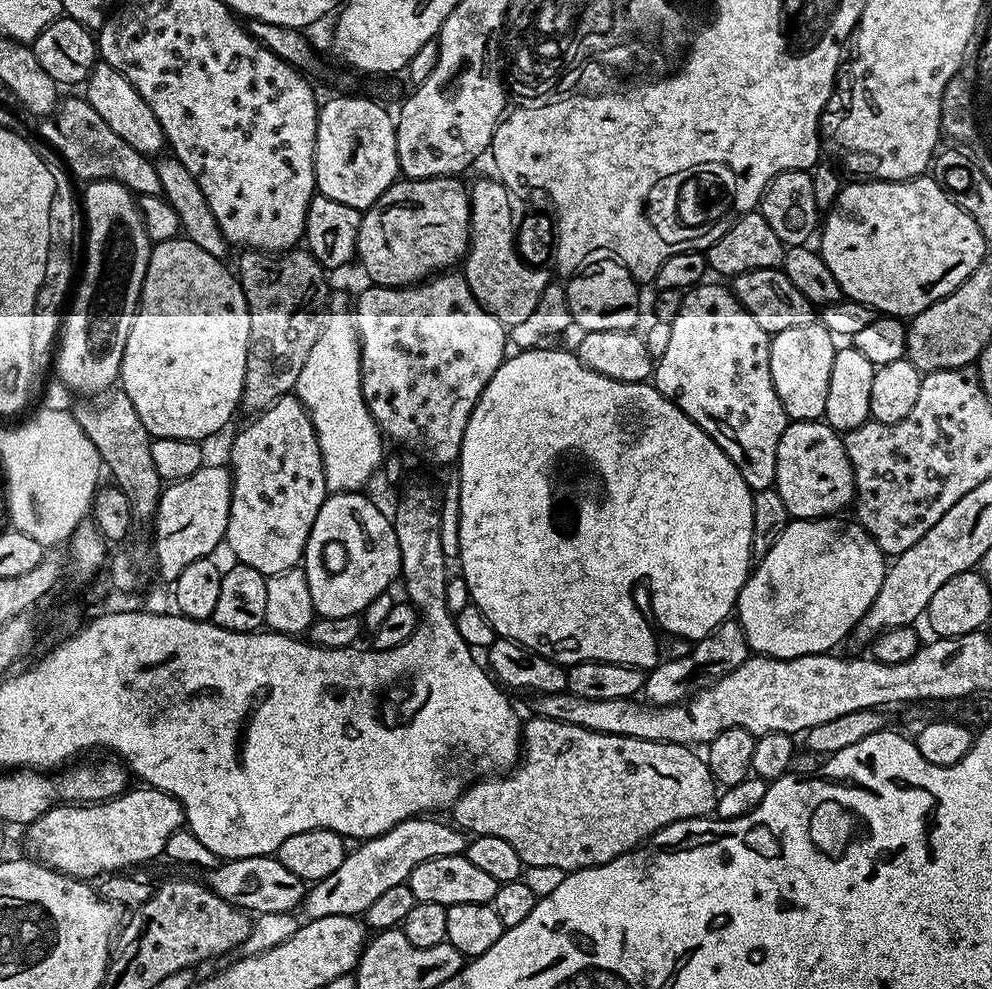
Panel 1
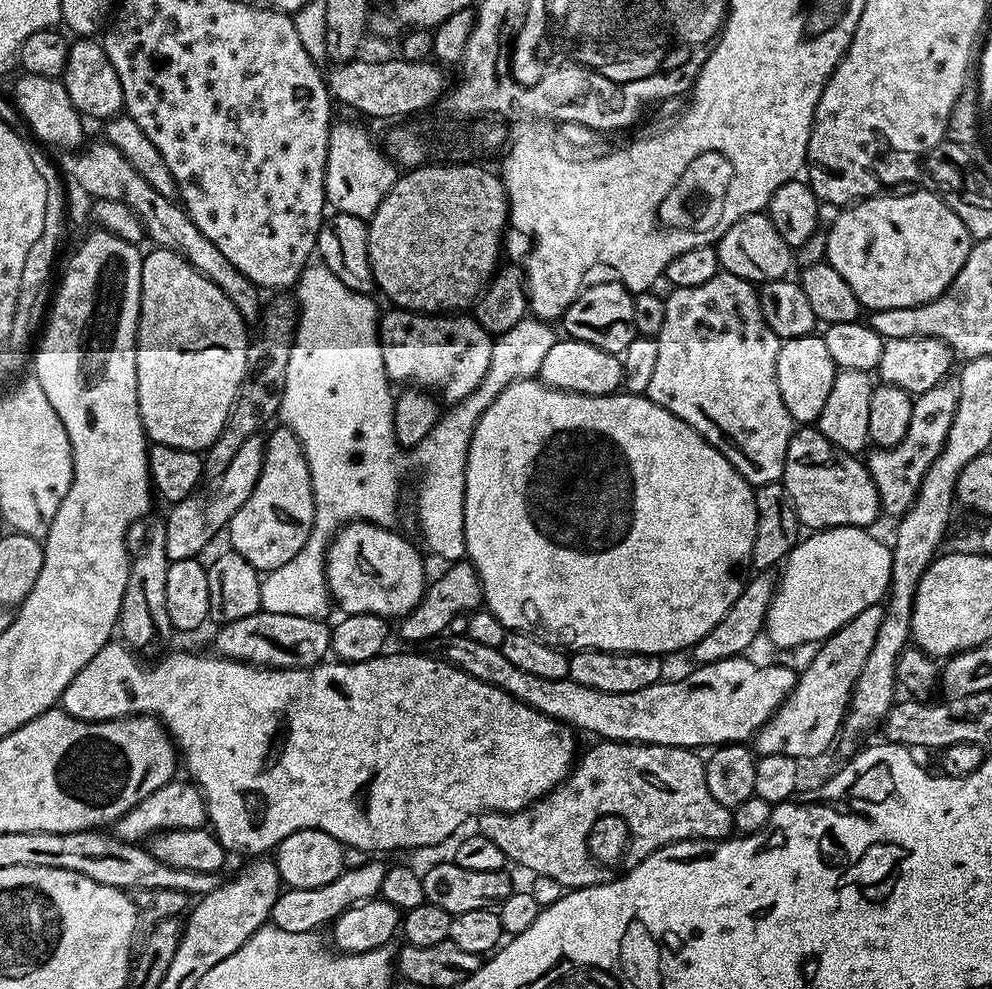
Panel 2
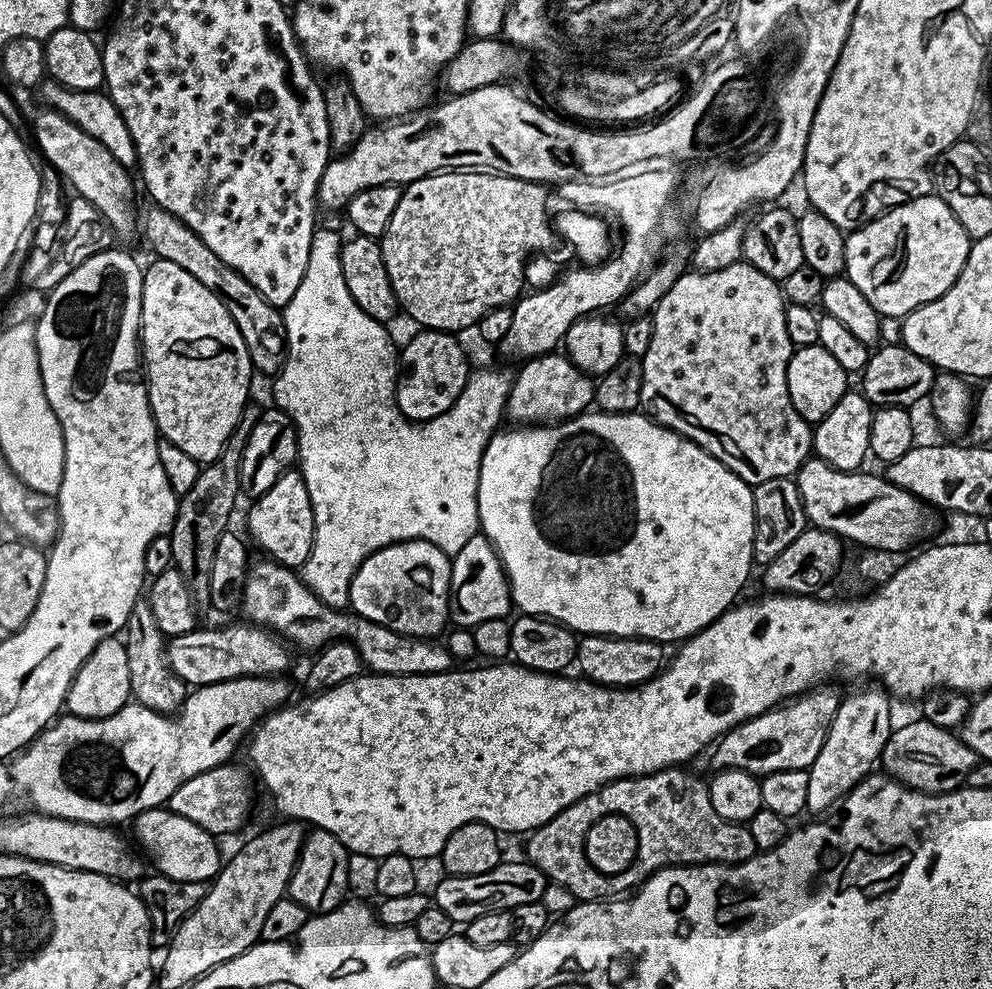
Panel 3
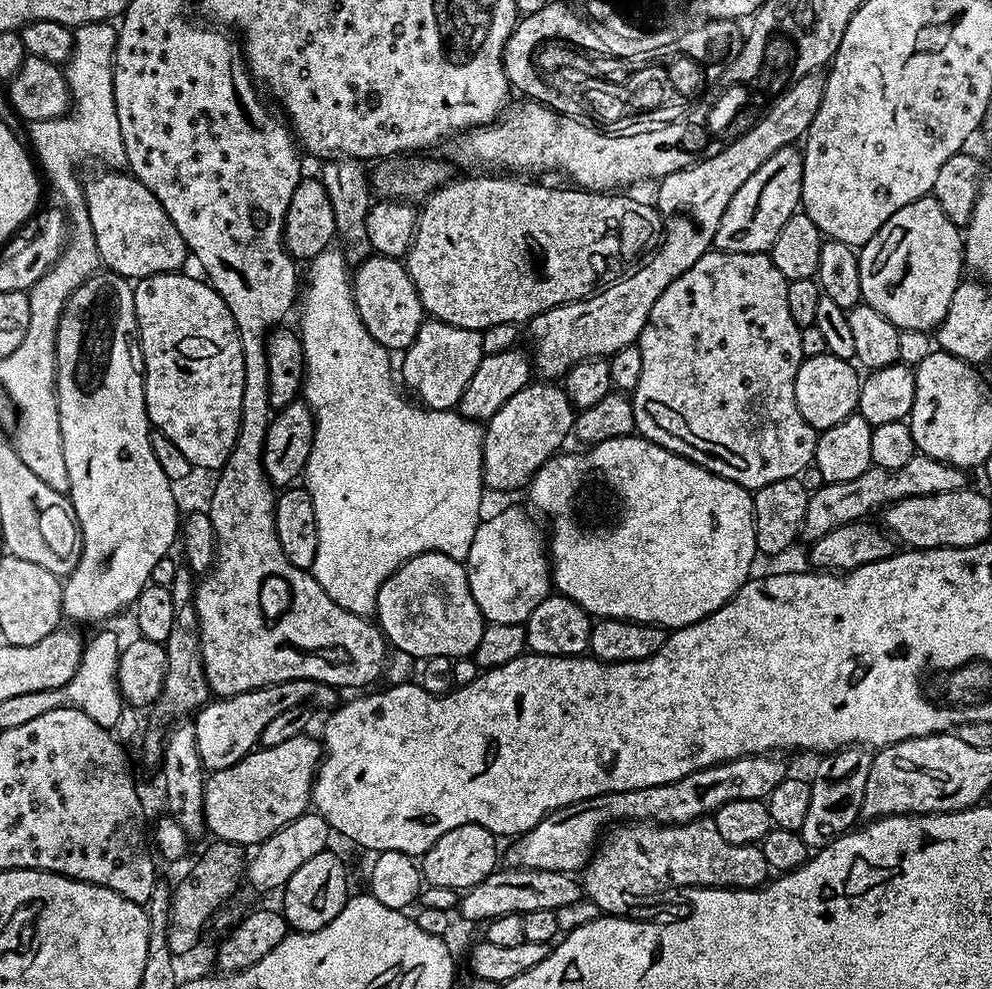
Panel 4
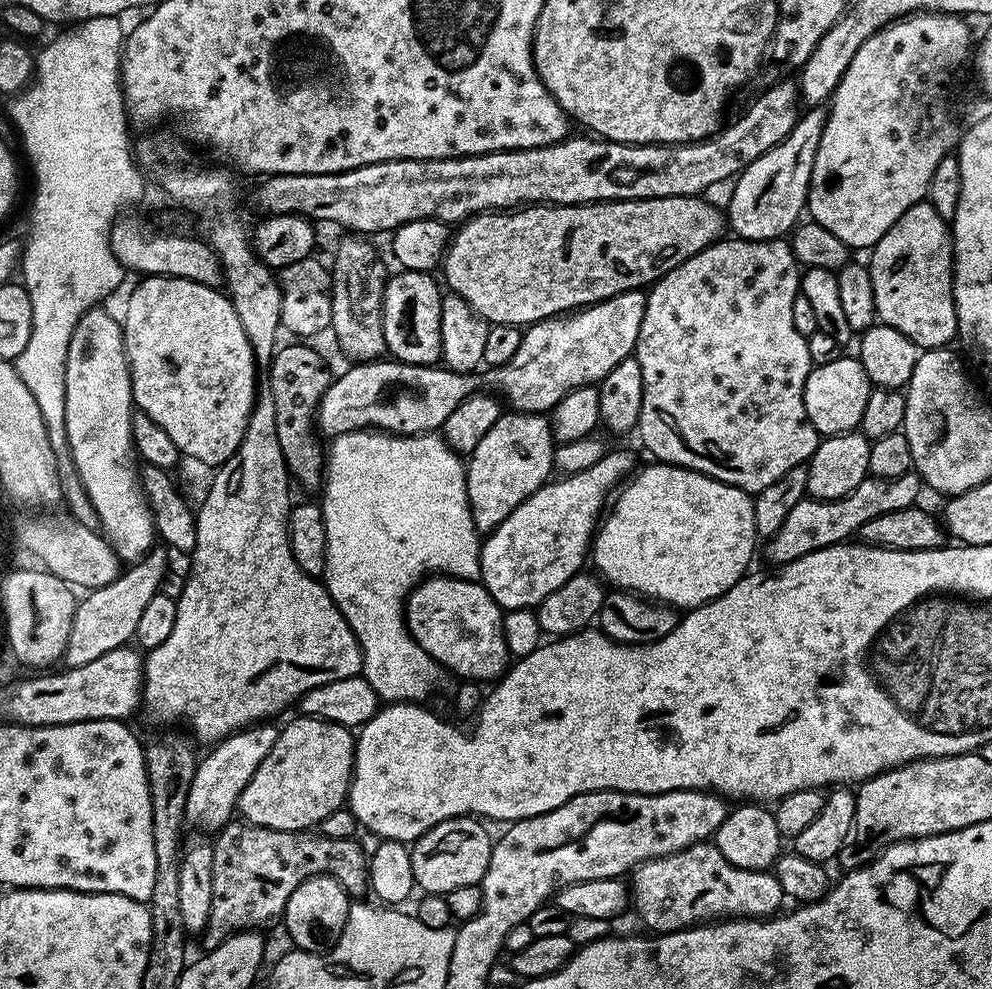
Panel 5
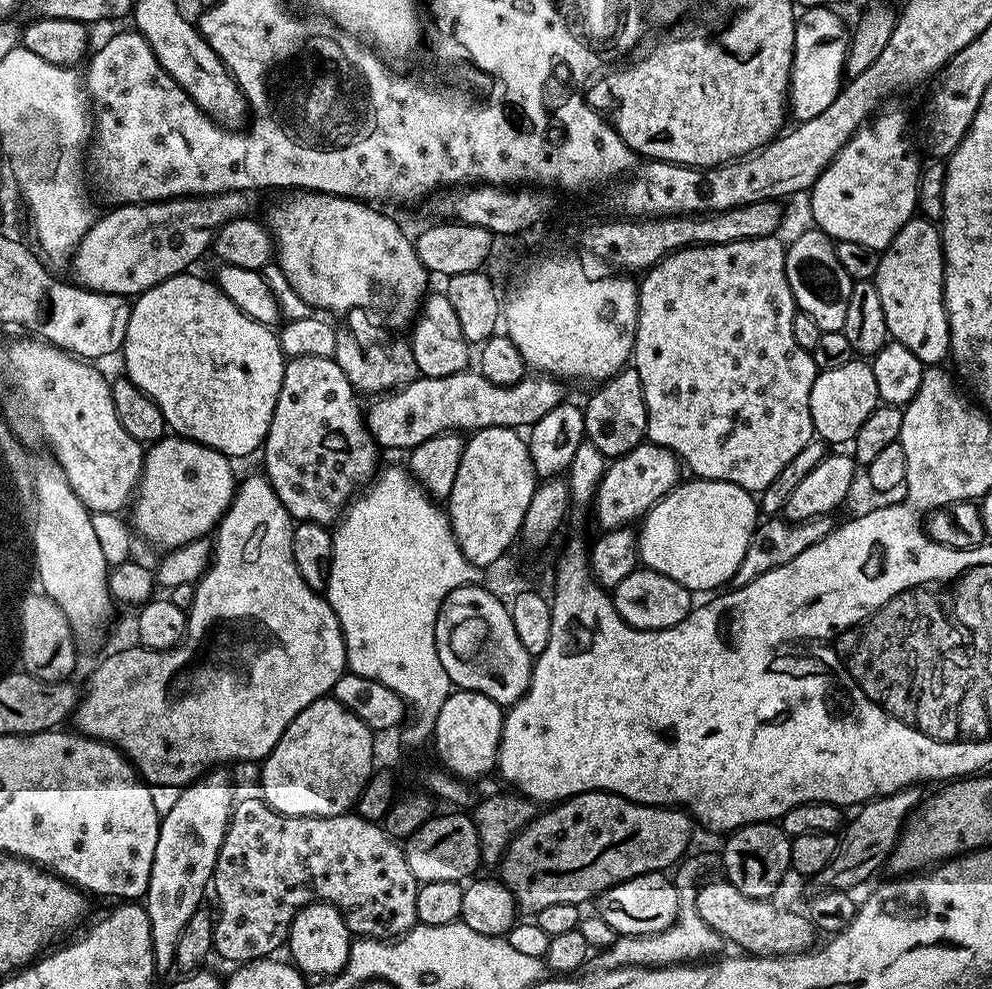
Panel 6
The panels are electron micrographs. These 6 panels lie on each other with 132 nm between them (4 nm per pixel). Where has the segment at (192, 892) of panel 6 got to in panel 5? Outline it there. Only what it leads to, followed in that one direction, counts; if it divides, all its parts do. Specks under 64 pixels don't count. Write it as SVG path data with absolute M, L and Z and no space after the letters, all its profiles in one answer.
M261 722L242 732L234 732L225 740L213 743L208 754L199 759L187 792L185 821L190 826L215 831L237 815L242 790L246 790L250 778L254 778L254 770L262 766L262 758L274 750L274 742L280 737L280 728L274 725Z

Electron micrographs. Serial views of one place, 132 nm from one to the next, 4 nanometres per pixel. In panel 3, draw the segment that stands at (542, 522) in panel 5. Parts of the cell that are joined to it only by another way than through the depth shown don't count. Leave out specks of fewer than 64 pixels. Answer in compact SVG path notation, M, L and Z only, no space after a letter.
M477 534L470 538L470 542L466 542L466 546L462 546L462 550L458 550L451 557L452 561L452 573L450 574L450 594L448 595L448 615L451 623L455 625L457 629L474 629L482 622L490 622L491 620L503 620L509 614L508 611L513 611L514 605L512 603L512 591L508 589L508 578L504 575L504 566L500 561L500 556L494 550L494 546L483 534Z

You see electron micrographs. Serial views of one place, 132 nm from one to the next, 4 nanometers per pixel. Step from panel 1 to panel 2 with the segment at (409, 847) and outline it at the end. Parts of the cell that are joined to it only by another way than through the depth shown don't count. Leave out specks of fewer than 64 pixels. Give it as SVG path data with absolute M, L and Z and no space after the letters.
M360 864L357 868L349 867L338 878L334 878L334 882L314 890L285 887L274 902L270 922L290 934L306 934L323 929L323 924L324 927L331 925L346 909L373 899L379 893L385 871L385 865Z

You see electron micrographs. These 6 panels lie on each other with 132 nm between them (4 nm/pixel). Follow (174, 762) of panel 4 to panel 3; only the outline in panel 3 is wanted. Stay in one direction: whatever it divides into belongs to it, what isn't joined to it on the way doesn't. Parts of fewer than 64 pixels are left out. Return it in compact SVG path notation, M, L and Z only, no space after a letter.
M147 599L137 600L132 611L130 628L131 631L136 631L136 644L127 645L131 695L137 704L164 715L173 715L184 703L186 685L179 677L173 675L169 667L165 652L166 637L158 630L158 624L154 622L154 614L150 610Z

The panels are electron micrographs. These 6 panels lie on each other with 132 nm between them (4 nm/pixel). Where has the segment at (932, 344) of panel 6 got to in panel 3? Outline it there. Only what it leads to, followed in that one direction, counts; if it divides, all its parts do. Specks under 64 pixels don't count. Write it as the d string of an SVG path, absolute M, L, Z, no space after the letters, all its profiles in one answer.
M935 194L920 196L917 200L908 198L887 210L889 212L881 211L845 235L844 272L846 278L854 282L862 294L866 294L866 302L870 302L870 306L874 306L881 317L902 318L918 310L918 306L934 302L934 298L946 294L946 290L954 286L958 274L962 274L962 266L966 266L966 258L974 241L966 234L962 222L954 218L950 206L946 206L946 202L942 202Z

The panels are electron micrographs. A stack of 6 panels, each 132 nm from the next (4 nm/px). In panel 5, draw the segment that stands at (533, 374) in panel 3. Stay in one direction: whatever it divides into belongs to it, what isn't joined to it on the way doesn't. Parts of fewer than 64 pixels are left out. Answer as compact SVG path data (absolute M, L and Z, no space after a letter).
M515 410L501 414L466 460L466 490L477 532L492 532L523 500L549 483L554 472L553 451L552 426L547 415Z

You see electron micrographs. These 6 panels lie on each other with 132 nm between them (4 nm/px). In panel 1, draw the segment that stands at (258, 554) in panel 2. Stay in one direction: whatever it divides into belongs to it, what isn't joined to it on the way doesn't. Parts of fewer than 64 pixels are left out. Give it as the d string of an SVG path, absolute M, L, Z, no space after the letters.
M294 394L278 398L274 406L249 420L252 421L232 440L232 501L224 539L226 548L236 555L239 563L270 577L297 567L303 561L304 547L310 538L314 518L318 518L318 510L322 510L330 493L322 470L322 454L316 431L300 399Z

